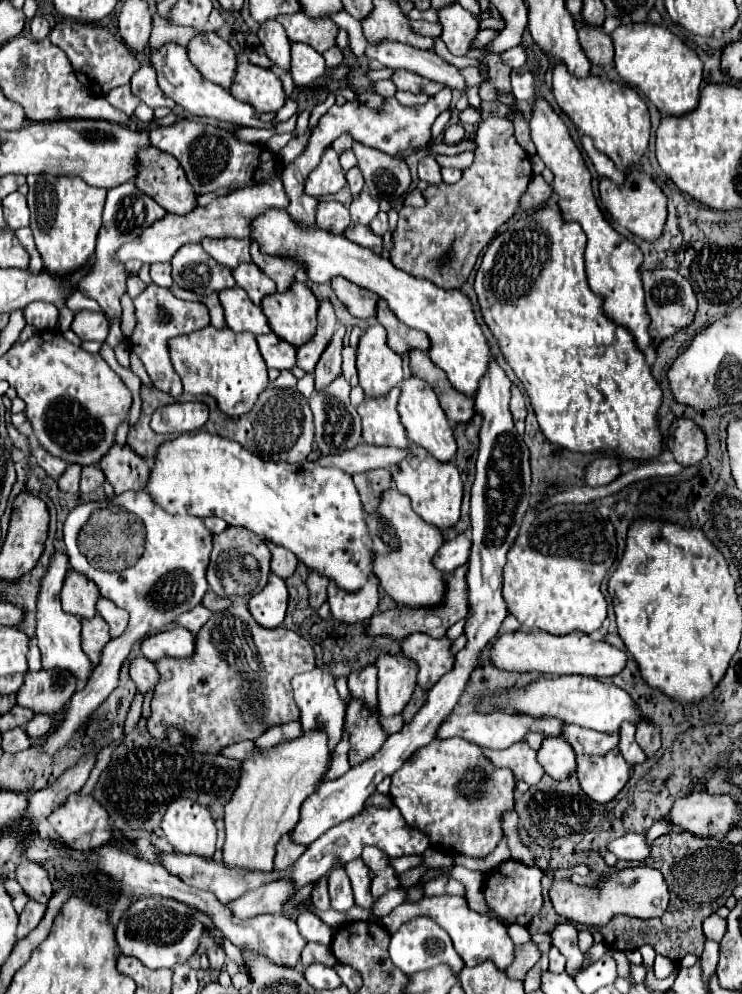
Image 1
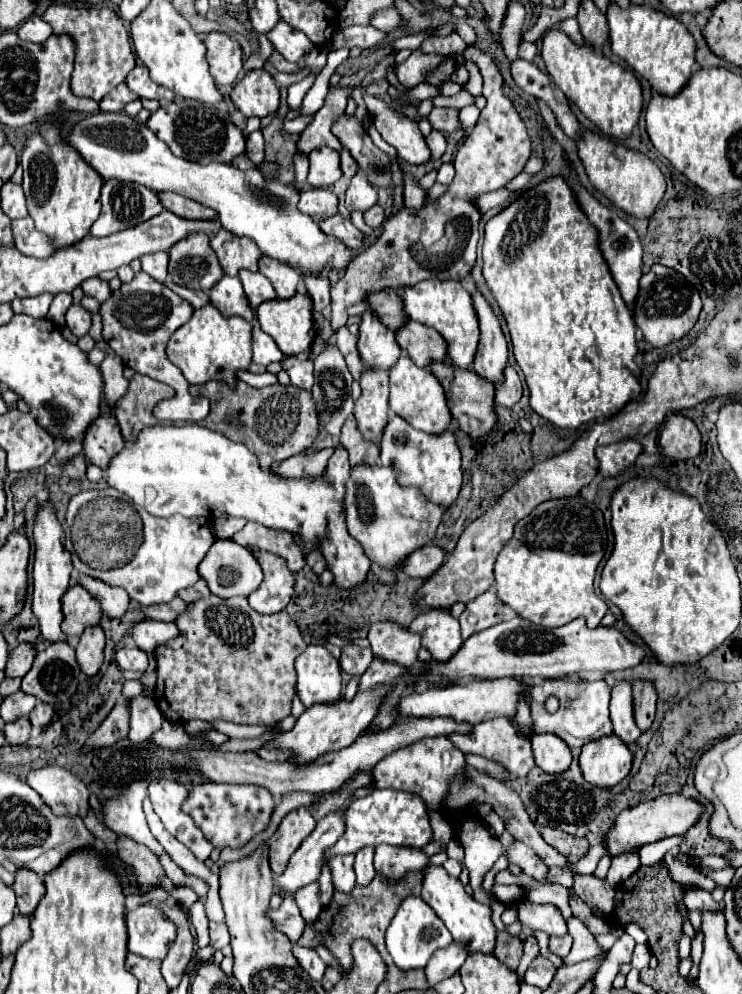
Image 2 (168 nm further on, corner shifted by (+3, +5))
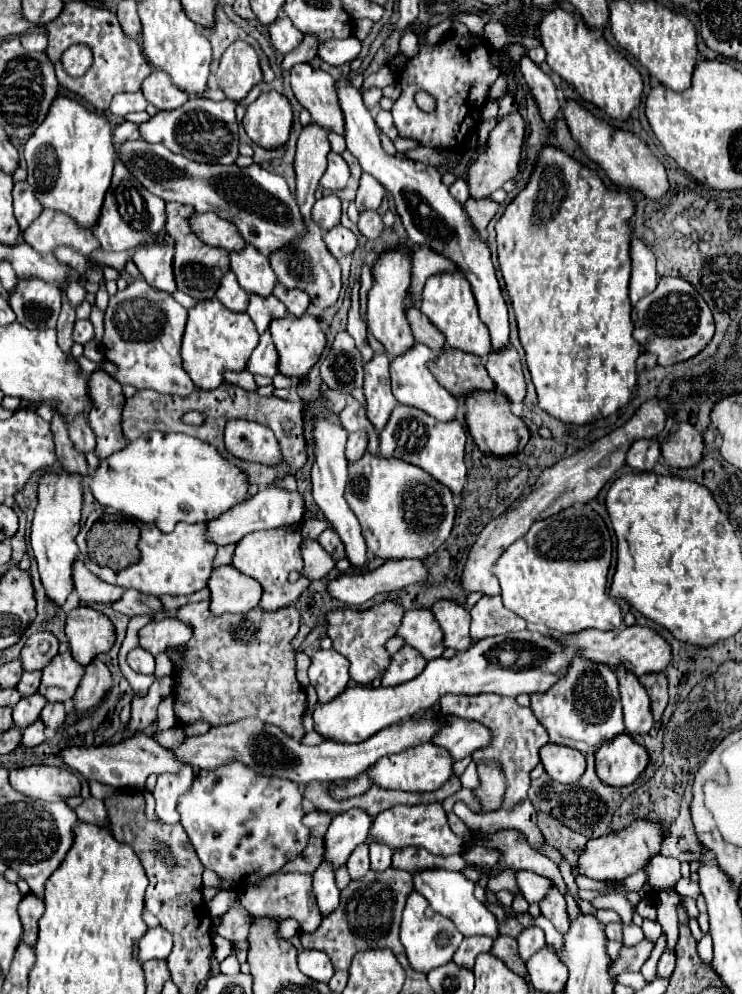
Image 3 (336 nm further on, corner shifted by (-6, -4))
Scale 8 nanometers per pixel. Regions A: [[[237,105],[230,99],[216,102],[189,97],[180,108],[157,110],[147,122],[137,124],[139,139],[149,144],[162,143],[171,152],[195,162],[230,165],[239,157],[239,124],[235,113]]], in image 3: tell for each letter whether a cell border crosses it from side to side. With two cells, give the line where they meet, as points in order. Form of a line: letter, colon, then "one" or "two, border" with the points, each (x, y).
A: one

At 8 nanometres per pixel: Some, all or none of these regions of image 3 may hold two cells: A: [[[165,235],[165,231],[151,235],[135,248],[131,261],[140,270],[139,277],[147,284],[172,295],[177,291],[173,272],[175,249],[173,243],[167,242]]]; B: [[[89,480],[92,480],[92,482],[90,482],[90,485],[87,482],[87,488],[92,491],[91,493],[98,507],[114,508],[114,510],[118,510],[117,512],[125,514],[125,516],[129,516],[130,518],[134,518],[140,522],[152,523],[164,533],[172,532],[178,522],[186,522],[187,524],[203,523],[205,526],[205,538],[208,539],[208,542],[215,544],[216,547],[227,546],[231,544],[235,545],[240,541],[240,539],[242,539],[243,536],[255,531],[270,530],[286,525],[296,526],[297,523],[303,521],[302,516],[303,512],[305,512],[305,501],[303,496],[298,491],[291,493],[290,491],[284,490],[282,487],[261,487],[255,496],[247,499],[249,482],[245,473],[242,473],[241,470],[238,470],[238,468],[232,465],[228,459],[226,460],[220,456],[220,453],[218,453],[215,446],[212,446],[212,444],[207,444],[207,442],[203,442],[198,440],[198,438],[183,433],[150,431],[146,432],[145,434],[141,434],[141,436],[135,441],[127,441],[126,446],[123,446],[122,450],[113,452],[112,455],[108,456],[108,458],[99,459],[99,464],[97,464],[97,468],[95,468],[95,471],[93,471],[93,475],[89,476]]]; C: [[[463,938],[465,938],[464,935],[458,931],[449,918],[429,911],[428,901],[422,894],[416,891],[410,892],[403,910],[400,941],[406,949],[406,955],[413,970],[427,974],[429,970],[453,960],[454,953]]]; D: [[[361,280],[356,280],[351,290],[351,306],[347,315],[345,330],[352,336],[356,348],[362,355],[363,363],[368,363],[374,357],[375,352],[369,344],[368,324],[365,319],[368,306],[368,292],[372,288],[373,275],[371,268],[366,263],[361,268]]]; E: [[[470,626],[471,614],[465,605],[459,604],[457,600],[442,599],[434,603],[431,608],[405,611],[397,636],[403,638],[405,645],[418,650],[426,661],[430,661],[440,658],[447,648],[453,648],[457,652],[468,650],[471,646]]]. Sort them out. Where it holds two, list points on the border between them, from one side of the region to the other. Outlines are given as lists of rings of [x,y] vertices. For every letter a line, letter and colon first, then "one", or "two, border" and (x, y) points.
A: one
B: two, border (247, 500), (232, 505), (203, 523)
C: one
D: two, border (361, 280), (358, 291), (359, 313), (364, 318)
E: two, border (431, 606), (435, 619), (443, 631), (443, 643), (446, 648)

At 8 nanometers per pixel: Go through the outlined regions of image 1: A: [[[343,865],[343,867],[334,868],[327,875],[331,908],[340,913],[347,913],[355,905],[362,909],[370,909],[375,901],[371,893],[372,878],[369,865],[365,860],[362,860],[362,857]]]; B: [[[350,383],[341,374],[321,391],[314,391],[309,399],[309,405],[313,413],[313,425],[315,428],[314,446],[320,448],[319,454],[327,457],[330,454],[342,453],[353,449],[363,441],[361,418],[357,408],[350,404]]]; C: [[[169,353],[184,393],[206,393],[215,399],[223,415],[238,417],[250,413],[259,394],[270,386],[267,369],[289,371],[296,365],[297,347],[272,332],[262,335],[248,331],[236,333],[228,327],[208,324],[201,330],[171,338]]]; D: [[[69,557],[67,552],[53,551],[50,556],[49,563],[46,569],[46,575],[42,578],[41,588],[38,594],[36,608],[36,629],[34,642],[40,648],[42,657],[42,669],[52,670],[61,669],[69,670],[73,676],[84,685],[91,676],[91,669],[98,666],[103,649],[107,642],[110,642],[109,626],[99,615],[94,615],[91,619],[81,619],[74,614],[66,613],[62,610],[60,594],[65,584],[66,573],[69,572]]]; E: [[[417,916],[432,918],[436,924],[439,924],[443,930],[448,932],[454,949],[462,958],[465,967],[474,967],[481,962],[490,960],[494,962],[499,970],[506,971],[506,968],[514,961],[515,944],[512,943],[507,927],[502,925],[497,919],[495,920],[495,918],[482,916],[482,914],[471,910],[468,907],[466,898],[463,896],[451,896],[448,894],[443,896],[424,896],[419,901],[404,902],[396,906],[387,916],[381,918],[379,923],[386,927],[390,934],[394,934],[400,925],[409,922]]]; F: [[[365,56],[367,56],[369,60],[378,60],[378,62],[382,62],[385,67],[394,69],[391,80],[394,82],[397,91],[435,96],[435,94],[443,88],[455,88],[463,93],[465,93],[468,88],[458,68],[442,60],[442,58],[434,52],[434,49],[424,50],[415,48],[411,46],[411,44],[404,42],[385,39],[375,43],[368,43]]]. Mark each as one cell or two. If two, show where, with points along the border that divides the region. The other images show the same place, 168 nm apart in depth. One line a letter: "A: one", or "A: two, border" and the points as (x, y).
A: two, border (343, 866), (349, 877), (355, 904)
B: one
C: two, border (256, 335), (255, 340), (258, 344), (259, 353), (267, 368)
D: two, border (81, 619), (81, 648), (93, 666)
E: one
F: two, border (394, 71), (398, 68), (407, 69), (420, 76), (439, 81), (447, 87)

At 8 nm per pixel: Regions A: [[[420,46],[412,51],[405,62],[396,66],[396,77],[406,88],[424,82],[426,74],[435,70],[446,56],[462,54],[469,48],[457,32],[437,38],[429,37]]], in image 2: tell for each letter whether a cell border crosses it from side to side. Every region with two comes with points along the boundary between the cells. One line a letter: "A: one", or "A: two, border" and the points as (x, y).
A: two, border (418, 49), (426, 54), (439, 54), (443, 58)

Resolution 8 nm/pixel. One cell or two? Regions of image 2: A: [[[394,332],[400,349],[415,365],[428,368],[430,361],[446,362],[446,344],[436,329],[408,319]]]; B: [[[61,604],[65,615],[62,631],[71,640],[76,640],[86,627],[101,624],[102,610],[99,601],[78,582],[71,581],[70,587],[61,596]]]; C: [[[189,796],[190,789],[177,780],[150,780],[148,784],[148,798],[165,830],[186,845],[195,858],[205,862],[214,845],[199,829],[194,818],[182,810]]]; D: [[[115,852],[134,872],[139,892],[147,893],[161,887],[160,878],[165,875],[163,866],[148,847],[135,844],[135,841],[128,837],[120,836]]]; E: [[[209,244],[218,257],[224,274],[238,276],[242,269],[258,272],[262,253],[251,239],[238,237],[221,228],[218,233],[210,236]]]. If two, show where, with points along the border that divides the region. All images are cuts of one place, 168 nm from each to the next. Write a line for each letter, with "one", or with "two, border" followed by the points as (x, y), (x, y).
A: one
B: one
C: one
D: one
E: one

